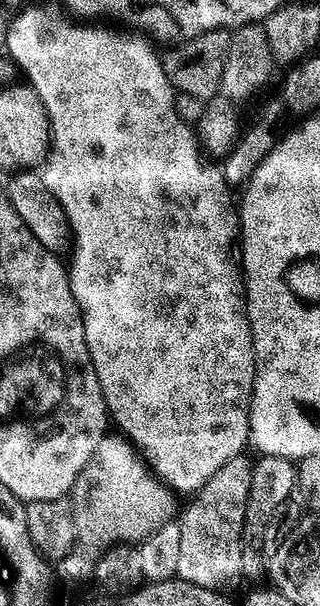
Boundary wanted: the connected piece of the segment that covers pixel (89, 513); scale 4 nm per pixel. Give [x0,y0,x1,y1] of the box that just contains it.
[71,436,175,547]

